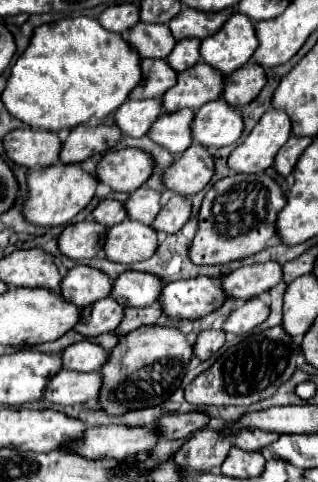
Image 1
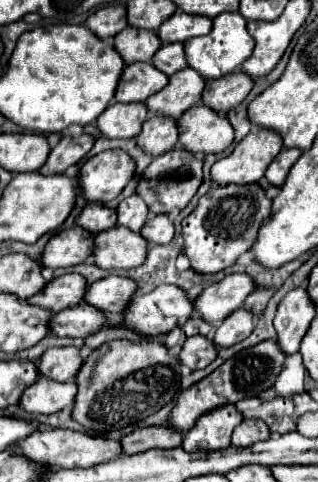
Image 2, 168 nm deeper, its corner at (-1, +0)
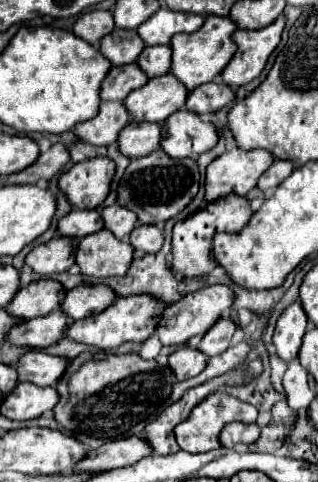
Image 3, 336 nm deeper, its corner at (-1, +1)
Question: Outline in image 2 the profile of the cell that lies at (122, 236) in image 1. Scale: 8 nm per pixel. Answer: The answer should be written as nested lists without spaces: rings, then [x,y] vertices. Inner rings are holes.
[[[113,227],[95,235],[95,265],[101,269],[133,269],[147,257],[147,239],[127,227]]]

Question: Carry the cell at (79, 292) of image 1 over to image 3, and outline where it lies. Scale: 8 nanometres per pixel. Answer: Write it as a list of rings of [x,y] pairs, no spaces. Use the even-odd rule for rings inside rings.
[[[37,278],[21,288],[5,308],[13,318],[29,320],[57,310],[61,304],[61,284],[47,278]]]

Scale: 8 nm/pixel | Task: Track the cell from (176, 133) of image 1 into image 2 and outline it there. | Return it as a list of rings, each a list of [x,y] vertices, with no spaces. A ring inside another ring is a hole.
[[[151,117],[143,123],[141,133],[137,135],[137,145],[145,149],[145,153],[157,157],[165,151],[171,151],[179,141],[177,121],[173,117]]]

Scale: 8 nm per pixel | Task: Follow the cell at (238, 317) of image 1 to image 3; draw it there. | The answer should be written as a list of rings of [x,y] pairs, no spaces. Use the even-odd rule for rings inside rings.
[[[229,316],[219,318],[219,320],[205,332],[205,336],[201,338],[201,342],[197,344],[197,350],[203,352],[207,358],[225,352],[225,350],[229,348],[229,344],[231,344],[231,338],[233,338],[235,330],[237,330],[237,326],[235,326],[235,322],[233,322]]]

